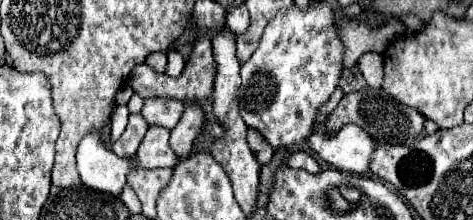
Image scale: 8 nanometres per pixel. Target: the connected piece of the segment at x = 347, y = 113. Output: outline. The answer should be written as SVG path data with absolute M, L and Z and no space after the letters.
M368 88L368 90L344 94L340 104L336 106L336 110L328 116L326 130L338 132L348 122L362 126L380 144L406 144L406 142L412 142L418 136L424 136L426 118L420 112L416 112L416 108L410 108L410 106L398 102L396 98L384 94L382 90Z

